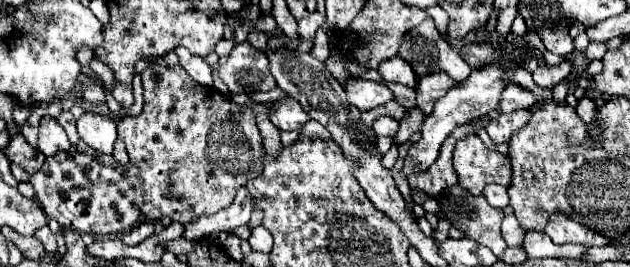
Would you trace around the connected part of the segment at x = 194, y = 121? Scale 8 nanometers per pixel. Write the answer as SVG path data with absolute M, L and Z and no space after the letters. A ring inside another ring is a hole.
M161 64L149 66L143 74L143 110L139 116L125 116L117 122L119 138L125 142L129 162L139 168L145 192L141 212L149 220L169 216L181 224L193 222L199 216L217 214L231 206L235 192L251 178L261 174L261 160L265 156L261 132L255 124L255 114L249 106L237 106L215 88L197 84L181 66L165 68Z

